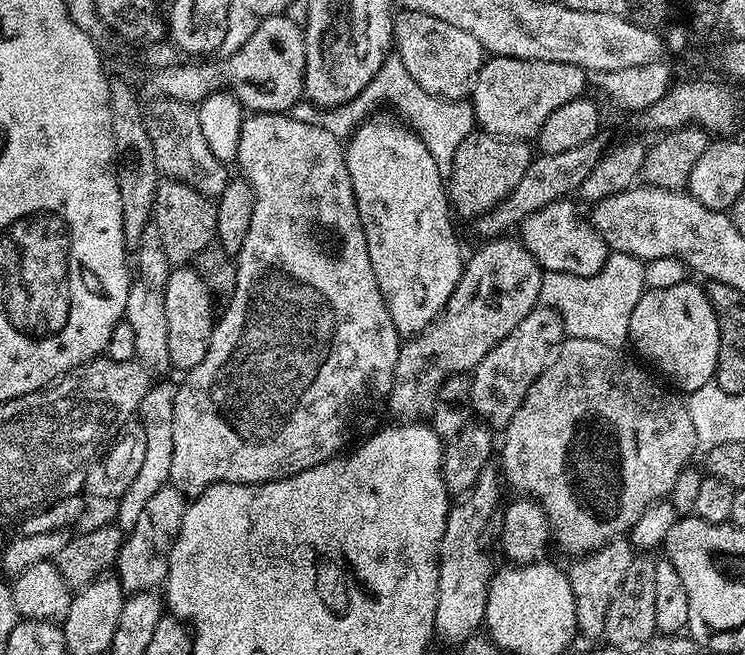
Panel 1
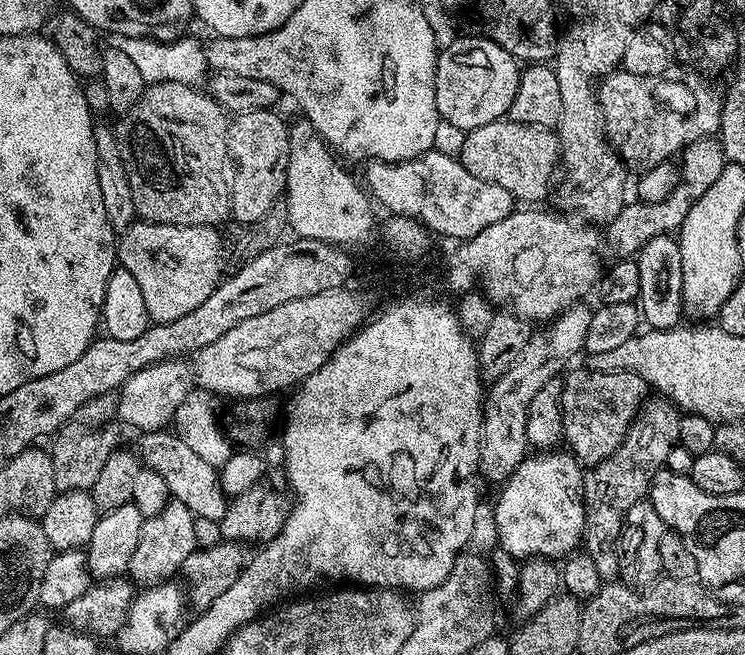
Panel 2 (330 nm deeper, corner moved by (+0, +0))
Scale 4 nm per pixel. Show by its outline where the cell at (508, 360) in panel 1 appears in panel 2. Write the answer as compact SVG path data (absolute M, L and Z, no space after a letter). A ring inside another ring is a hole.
M705 138L689 144L683 149L678 160L680 181L676 184L676 189L662 202L653 204L635 202L636 204L629 203L625 206L603 229L603 251L605 253L608 251L612 258L632 258L652 236L675 233L686 218L686 214L690 214L690 206L694 206L694 202L698 202L698 198L702 198L702 194L706 194L706 190L714 186L718 174L722 174L725 163L724 147L720 145L719 139Z

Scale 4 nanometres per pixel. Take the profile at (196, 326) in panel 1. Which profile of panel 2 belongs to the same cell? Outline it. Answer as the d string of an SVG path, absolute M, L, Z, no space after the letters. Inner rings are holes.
M137 222L126 229L118 240L119 267L130 270L134 274L138 287L142 289L142 298L146 302L149 321L161 324L174 322L174 318L183 318L197 306L202 306L206 298L216 289L222 279L220 273L220 248L222 252L222 236L213 225L206 226L174 226L173 224L150 224Z

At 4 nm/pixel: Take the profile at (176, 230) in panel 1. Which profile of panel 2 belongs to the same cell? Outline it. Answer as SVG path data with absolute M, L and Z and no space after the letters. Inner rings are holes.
M166 82L160 84L148 84L144 93L129 112L119 117L120 125L115 125L116 141L122 154L122 162L126 166L126 174L130 178L130 192L134 194L134 206L137 217L141 221L150 224L173 224L174 226L220 226L230 216L230 157L228 155L228 126L230 123L229 113L225 112L221 104L216 103L207 91L191 84L179 84L178 82Z

